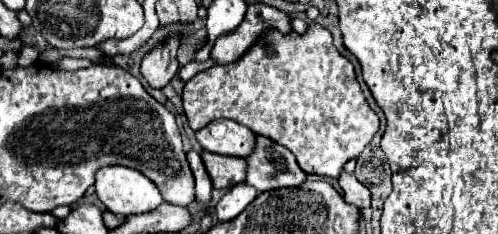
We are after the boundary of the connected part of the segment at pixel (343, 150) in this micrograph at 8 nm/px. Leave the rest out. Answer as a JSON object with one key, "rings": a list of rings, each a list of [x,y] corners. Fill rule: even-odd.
{"rings":[[[310,25],[306,35],[278,35],[278,31],[268,31],[264,39],[254,43],[254,47],[238,59],[238,63],[216,65],[194,75],[184,87],[182,101],[184,113],[194,131],[206,127],[214,119],[238,121],[256,135],[264,135],[290,149],[298,165],[308,175],[320,177],[338,177],[344,163],[358,157],[380,127],[378,115],[370,109],[362,95],[352,63],[336,51],[330,31],[320,25]]]}

